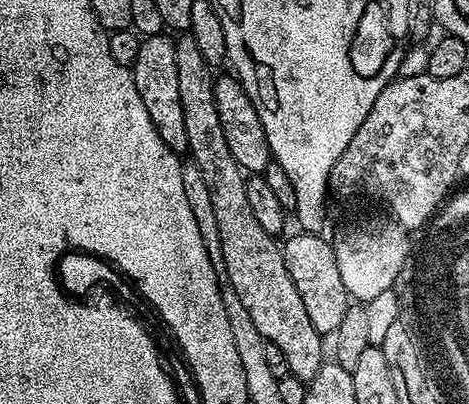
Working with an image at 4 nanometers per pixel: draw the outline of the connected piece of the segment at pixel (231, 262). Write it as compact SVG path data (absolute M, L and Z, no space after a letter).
M187 33L175 39L175 52L181 109L185 109L187 151L197 169L201 169L201 177L205 177L205 185L209 188L209 198L213 200L217 233L221 233L222 270L227 271L226 282L233 285L241 305L245 305L249 317L253 317L257 333L261 333L268 344L281 349L290 375L308 384L313 377L317 377L325 362L323 339L319 336L320 328L313 318L312 308L310 311L308 300L297 293L297 285L293 285L293 277L289 277L289 269L285 269L283 252L276 236L265 233L257 217L253 217L249 197L245 194L248 176L237 165L225 141L225 129L221 129L221 113L217 113L215 100L216 76L211 75L212 64L201 57L197 41L193 41Z

